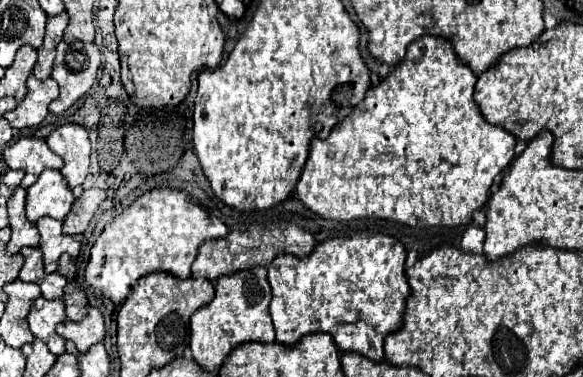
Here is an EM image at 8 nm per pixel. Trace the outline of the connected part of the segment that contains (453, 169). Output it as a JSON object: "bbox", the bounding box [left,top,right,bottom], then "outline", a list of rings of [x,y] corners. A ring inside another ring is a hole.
{"bbox":[296,35,516,227],"outline":[[[430,35],[418,37],[416,41],[412,41],[408,45],[406,57],[388,73],[388,77],[382,79],[378,85],[370,87],[366,91],[366,97],[362,99],[362,103],[358,107],[354,107],[352,113],[348,117],[344,117],[338,125],[334,125],[326,139],[314,137],[310,141],[308,159],[306,159],[304,171],[300,173],[300,179],[296,183],[298,199],[310,211],[322,215],[324,219],[332,219],[332,221],[352,221],[352,219],[362,219],[362,217],[378,217],[378,219],[390,219],[396,223],[404,223],[410,227],[414,227],[414,225],[434,227],[434,225],[466,225],[466,223],[470,223],[474,209],[480,209],[486,205],[488,195],[490,195],[488,191],[490,191],[494,177],[500,171],[504,171],[516,155],[514,153],[516,137],[512,133],[508,133],[506,129],[502,129],[500,125],[492,125],[482,117],[476,101],[472,99],[474,85],[476,85],[476,75],[472,73],[472,69],[464,61],[458,59],[458,55],[452,51],[452,43],[448,39],[430,37]]]}

